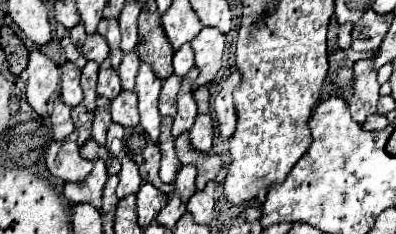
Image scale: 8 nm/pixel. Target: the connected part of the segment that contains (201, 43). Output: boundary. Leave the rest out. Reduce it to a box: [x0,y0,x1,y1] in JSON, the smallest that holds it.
[190,28,226,88]

